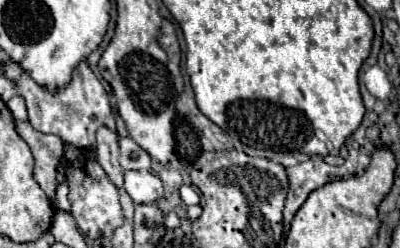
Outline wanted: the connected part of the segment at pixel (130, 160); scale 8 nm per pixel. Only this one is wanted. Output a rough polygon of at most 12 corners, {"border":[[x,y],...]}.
{"border":[[131,137],[119,139],[123,169],[151,169],[151,157]]}

